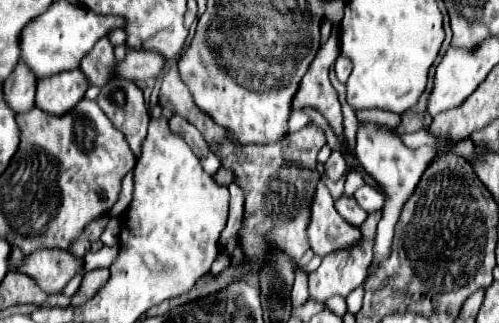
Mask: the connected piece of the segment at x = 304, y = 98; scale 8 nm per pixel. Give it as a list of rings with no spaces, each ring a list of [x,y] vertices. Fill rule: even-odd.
[[[333,32],[331,34],[331,38],[327,40],[327,44],[325,46],[321,46],[319,48],[319,52],[317,52],[317,56],[315,56],[315,60],[313,60],[313,64],[309,66],[309,72],[305,72],[305,76],[303,76],[303,80],[301,80],[301,84],[299,84],[299,90],[297,90],[297,96],[293,96],[293,110],[301,110],[301,108],[305,108],[305,106],[311,106],[311,108],[315,108],[315,110],[319,110],[325,118],[327,118],[327,122],[329,122],[329,126],[331,126],[331,130],[333,130],[333,134],[341,140],[341,146],[343,146],[343,156],[345,156],[345,160],[349,160],[351,162],[351,170],[357,170],[357,172],[361,172],[363,174],[363,180],[365,182],[369,182],[369,184],[373,184],[379,192],[381,192],[381,196],[383,198],[387,198],[385,196],[385,192],[381,190],[381,186],[361,168],[361,164],[359,164],[359,160],[357,160],[357,156],[355,156],[355,152],[347,146],[347,140],[345,140],[345,132],[343,132],[343,112],[341,112],[341,104],[339,104],[339,100],[337,100],[337,92],[335,92],[335,88],[331,86],[331,82],[329,82],[329,66],[335,62],[335,58],[339,56],[339,38],[337,38],[337,32]]]

